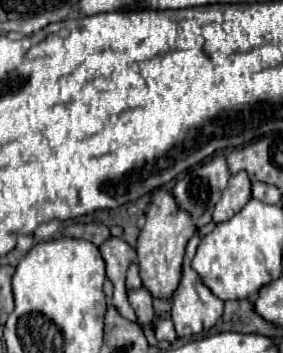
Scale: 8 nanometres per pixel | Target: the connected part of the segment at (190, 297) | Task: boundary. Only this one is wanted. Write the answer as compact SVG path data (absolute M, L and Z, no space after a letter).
M193 235L187 243L187 253L183 259L183 275L181 275L181 283L175 289L173 297L171 297L171 319L175 323L175 331L179 337L191 337L195 333L201 333L205 329L211 329L223 315L223 301L217 299L199 279L199 275L191 269L191 259L195 255L195 249L199 245L199 237Z

